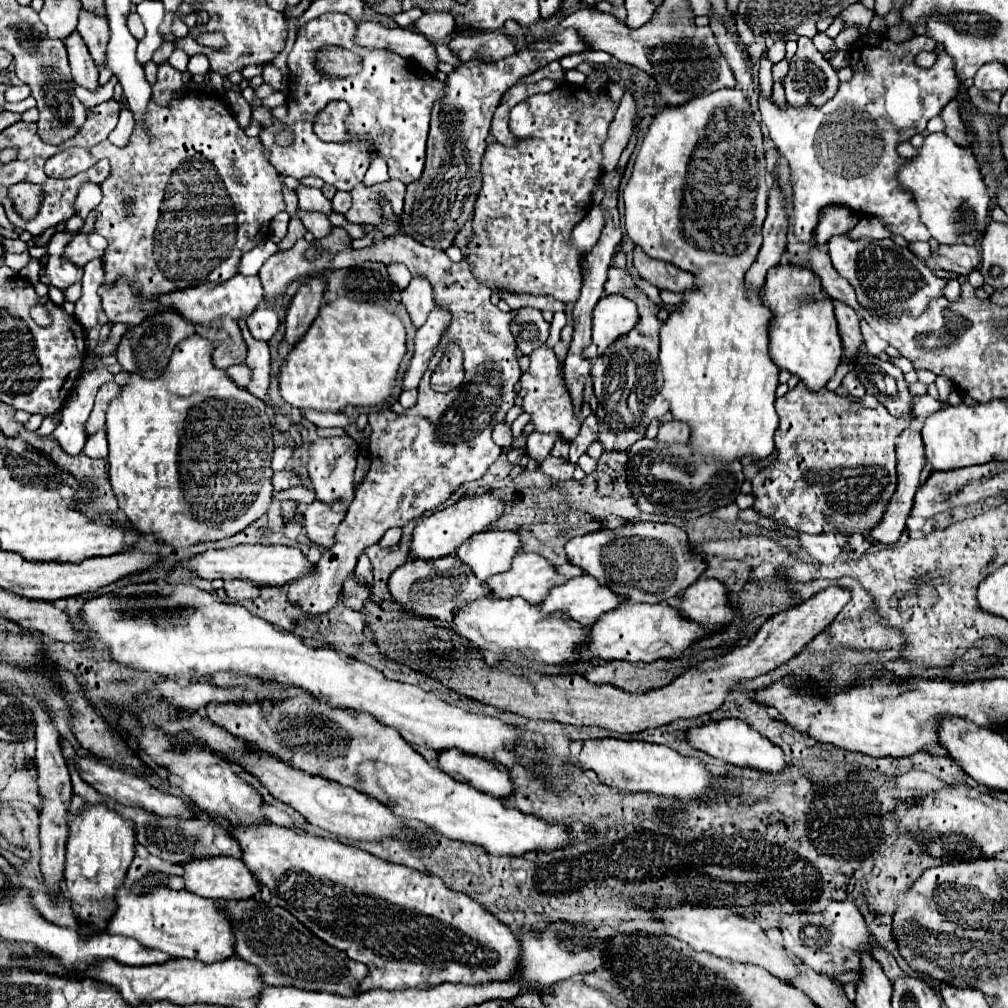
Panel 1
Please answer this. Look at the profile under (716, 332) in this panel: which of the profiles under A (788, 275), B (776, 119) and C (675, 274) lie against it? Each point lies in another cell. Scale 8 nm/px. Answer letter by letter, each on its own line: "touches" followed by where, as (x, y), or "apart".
A: touches (767, 331)
B: touches (763, 126)
C: touches (670, 263)

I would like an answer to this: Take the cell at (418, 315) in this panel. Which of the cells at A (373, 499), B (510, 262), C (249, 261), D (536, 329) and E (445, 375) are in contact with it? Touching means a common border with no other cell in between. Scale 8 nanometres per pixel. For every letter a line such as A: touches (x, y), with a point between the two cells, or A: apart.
A: touches (430, 285)
B: apart
C: apart
D: apart
E: apart

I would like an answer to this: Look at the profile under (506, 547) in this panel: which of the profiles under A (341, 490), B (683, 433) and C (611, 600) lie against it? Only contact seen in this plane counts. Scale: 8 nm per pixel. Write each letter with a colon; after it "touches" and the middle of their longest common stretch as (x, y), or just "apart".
A: apart
B: apart
C: apart

